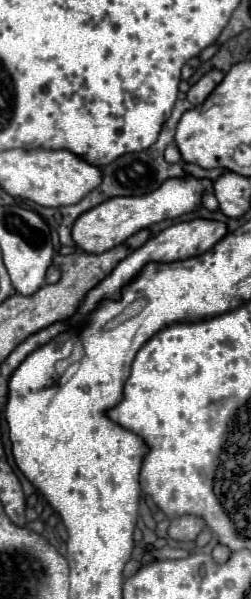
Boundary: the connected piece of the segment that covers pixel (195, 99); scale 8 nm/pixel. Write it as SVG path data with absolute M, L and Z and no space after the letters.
M211 70L207 72L197 84L191 86L191 90L187 92L187 100L193 104L193 106L199 106L205 102L205 98L215 90L215 86L223 80L223 72L221 70Z

